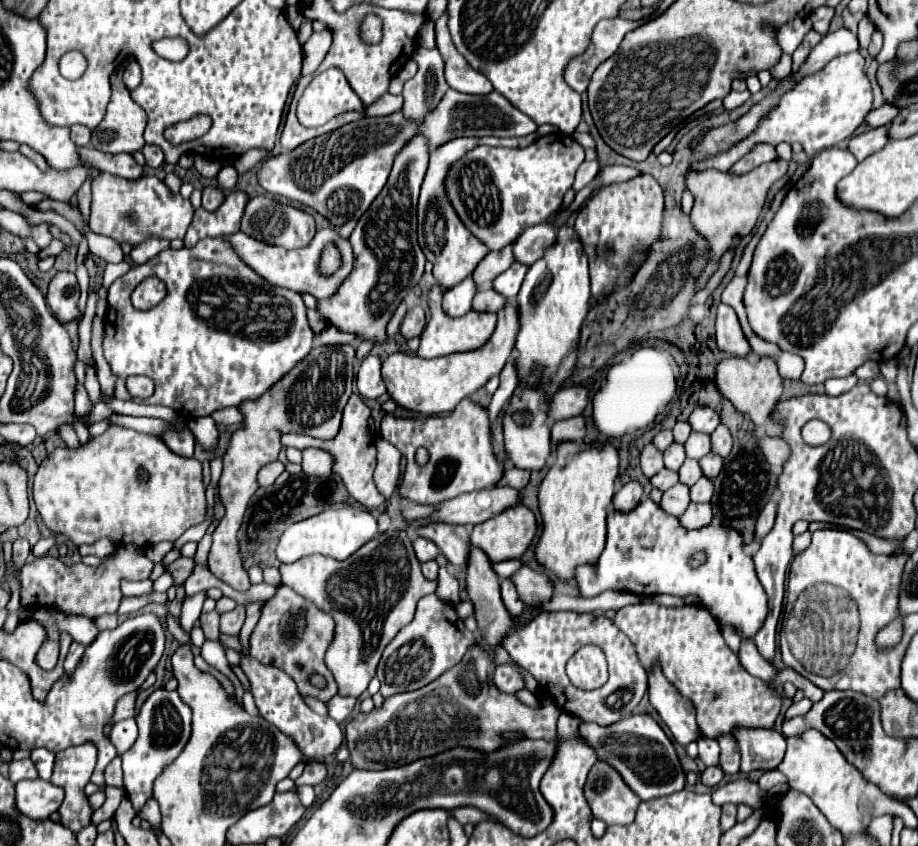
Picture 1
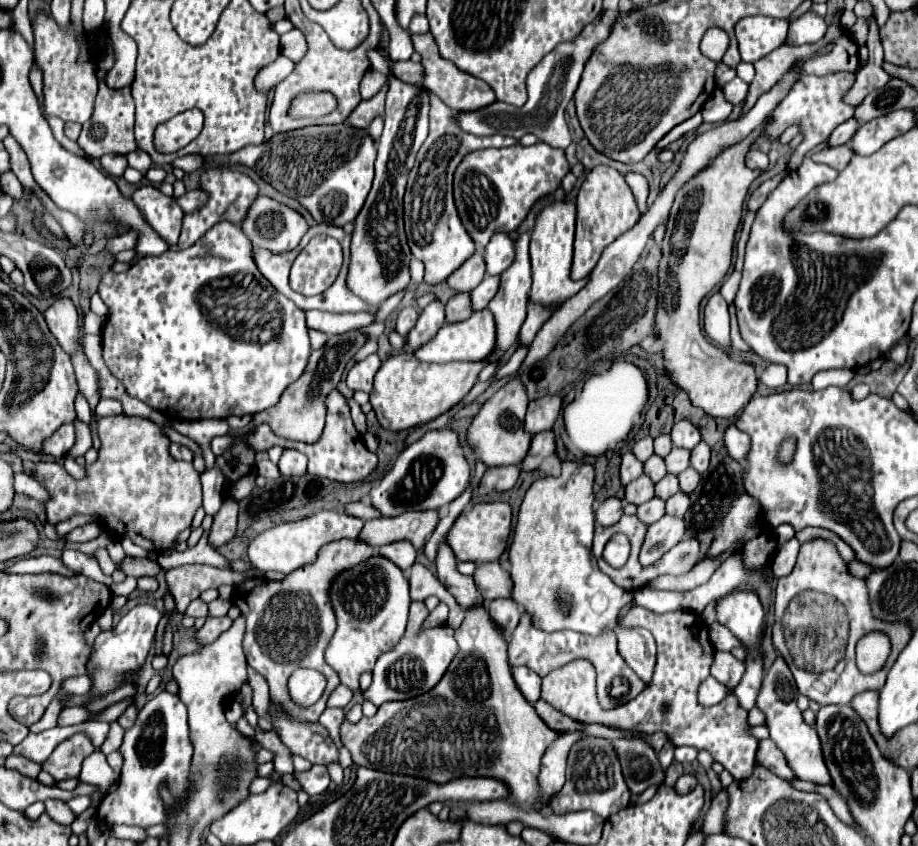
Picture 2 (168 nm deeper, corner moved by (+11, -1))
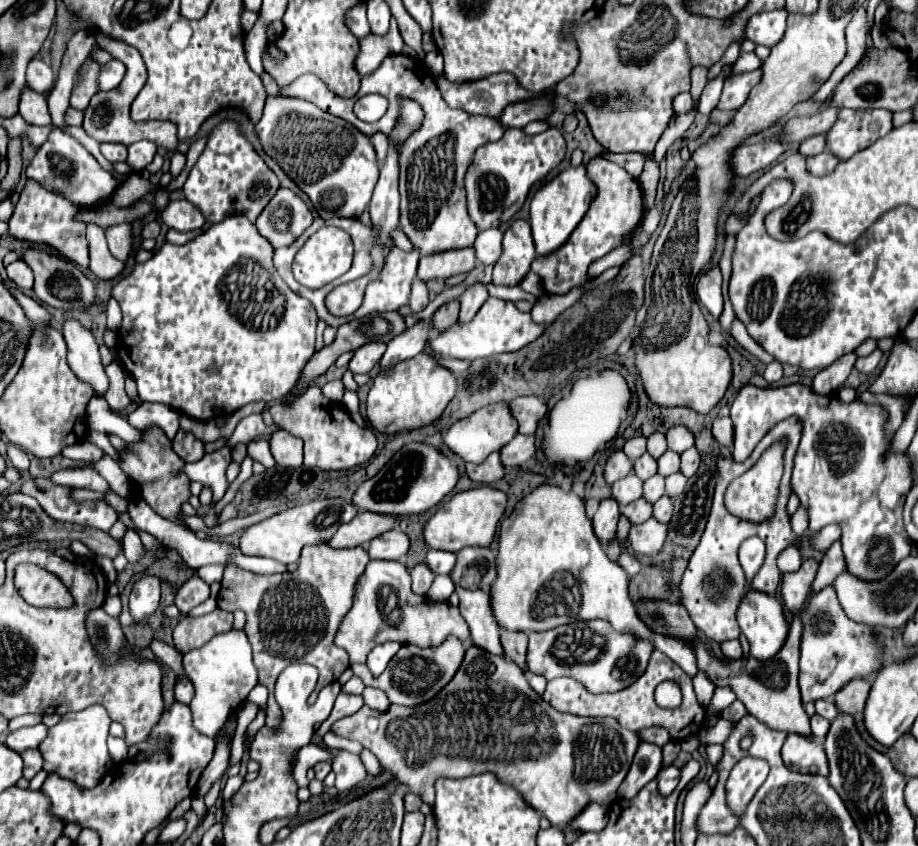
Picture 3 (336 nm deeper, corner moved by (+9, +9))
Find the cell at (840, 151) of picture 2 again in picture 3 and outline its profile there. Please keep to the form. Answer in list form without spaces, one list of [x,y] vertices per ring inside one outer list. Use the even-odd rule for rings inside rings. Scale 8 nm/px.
[[[821,152],[821,154],[807,160],[807,172],[813,176],[827,176],[829,172],[835,170],[837,164],[839,164],[839,160],[833,158],[833,154]]]

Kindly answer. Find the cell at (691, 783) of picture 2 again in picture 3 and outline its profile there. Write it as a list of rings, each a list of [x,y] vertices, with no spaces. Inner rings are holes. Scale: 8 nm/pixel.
[[[665,766],[665,768],[661,768],[661,772],[657,774],[655,780],[657,780],[659,792],[661,792],[663,796],[669,796],[669,794],[675,790],[677,782],[679,782],[679,768],[675,768],[675,766]]]

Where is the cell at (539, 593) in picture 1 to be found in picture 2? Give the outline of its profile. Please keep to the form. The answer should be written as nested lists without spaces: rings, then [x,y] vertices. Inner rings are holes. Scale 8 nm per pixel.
[[[487,562],[481,564],[475,572],[475,586],[479,594],[485,600],[495,600],[495,598],[511,598],[513,590],[513,580],[507,570],[499,566],[499,562]]]

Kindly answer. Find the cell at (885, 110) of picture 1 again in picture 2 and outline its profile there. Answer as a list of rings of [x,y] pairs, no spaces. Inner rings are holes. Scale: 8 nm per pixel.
[[[851,118],[851,120],[845,120],[843,124],[839,124],[835,128],[835,132],[831,134],[831,140],[829,140],[829,146],[839,146],[839,144],[849,144],[851,142],[851,136],[857,132],[859,128],[859,120]]]

